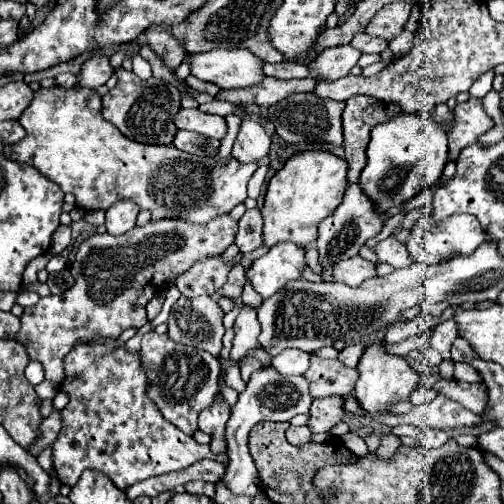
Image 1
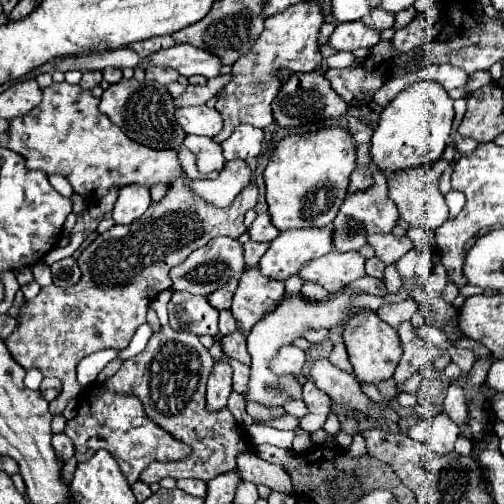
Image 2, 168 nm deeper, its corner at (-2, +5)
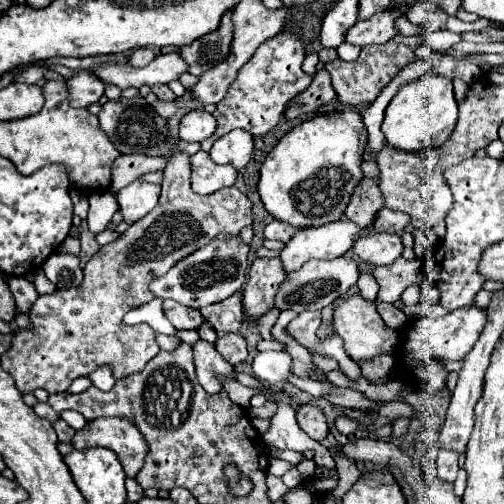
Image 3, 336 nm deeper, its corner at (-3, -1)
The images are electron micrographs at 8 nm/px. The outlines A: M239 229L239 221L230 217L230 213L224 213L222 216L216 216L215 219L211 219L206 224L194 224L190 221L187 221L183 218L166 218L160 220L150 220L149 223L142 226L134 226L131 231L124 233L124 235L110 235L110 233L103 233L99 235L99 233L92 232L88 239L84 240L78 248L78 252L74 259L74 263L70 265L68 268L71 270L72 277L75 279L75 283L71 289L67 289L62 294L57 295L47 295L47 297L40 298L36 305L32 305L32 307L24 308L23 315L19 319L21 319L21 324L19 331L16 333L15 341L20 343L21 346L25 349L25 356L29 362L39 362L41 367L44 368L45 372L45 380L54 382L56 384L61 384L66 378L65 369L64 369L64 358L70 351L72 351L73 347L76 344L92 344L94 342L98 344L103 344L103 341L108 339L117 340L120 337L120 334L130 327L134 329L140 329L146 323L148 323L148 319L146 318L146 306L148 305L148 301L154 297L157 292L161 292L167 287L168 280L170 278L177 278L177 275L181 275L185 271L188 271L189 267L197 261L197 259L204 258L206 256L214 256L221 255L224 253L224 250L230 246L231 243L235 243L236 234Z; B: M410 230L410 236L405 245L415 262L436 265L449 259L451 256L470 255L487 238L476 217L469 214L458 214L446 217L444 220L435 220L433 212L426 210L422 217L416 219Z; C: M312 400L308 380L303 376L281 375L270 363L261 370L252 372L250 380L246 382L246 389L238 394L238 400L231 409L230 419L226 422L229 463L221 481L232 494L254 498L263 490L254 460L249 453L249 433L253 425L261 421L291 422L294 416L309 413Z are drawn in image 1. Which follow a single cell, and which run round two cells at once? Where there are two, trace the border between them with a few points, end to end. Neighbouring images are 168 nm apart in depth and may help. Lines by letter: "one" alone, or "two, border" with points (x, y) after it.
A: one
B: one
C: one

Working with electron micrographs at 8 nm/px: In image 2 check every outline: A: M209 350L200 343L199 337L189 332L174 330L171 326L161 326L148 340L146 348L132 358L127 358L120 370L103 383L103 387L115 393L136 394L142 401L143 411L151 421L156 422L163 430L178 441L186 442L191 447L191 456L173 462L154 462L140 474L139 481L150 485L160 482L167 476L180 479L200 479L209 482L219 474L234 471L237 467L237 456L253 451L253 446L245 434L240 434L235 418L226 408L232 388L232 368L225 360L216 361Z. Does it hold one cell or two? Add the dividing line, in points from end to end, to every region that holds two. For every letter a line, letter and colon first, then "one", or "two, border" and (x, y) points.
A: two, border (215, 362), (206, 383), (205, 407), (210, 411), (225, 408)

